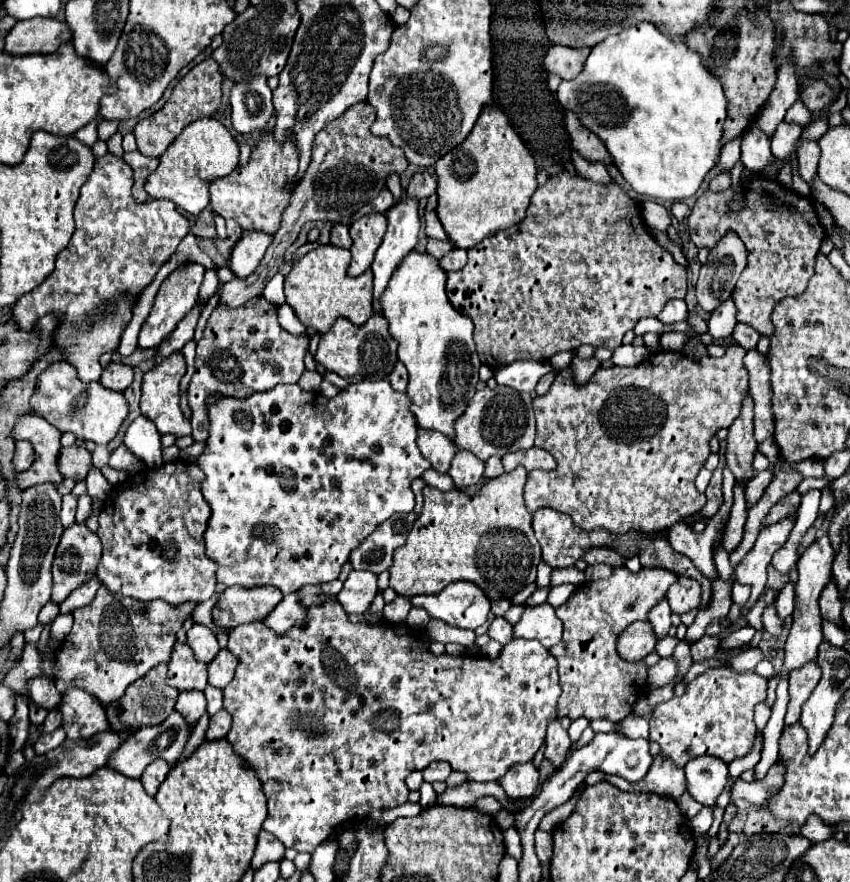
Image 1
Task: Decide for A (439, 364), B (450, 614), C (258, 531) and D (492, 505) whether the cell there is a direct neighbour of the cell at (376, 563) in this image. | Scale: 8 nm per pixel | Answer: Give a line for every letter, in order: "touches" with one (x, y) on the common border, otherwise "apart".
A: apart
B: apart
C: touches (376, 527)
D: touches (404, 543)

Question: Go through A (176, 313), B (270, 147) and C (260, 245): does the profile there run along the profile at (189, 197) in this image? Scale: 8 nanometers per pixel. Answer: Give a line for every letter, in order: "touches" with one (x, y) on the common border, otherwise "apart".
A: apart
B: touches (214, 181)
C: apart

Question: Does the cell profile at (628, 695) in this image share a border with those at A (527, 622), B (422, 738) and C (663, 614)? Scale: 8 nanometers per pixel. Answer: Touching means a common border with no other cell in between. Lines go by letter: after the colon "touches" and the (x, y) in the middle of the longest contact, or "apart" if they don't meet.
A: touches (562, 629)
B: touches (558, 680)
C: touches (653, 606)

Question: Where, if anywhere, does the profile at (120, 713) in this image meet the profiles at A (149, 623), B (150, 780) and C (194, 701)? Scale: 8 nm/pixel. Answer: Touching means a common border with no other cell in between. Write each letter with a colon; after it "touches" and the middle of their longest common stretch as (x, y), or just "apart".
A: touches (134, 681)
B: apart
C: touches (176, 699)

